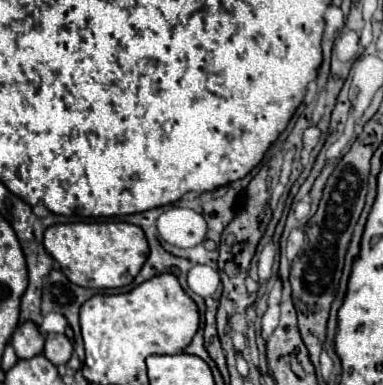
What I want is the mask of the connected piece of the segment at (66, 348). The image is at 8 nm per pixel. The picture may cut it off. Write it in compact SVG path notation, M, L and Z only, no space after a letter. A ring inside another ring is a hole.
M48 334L46 336L46 346L44 346L44 356L56 366L66 364L72 356L70 340L64 334Z

